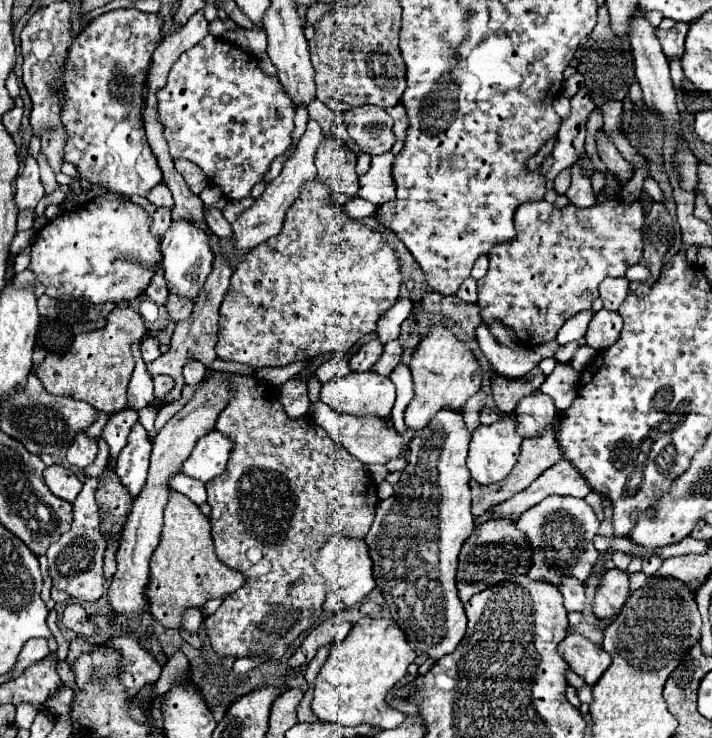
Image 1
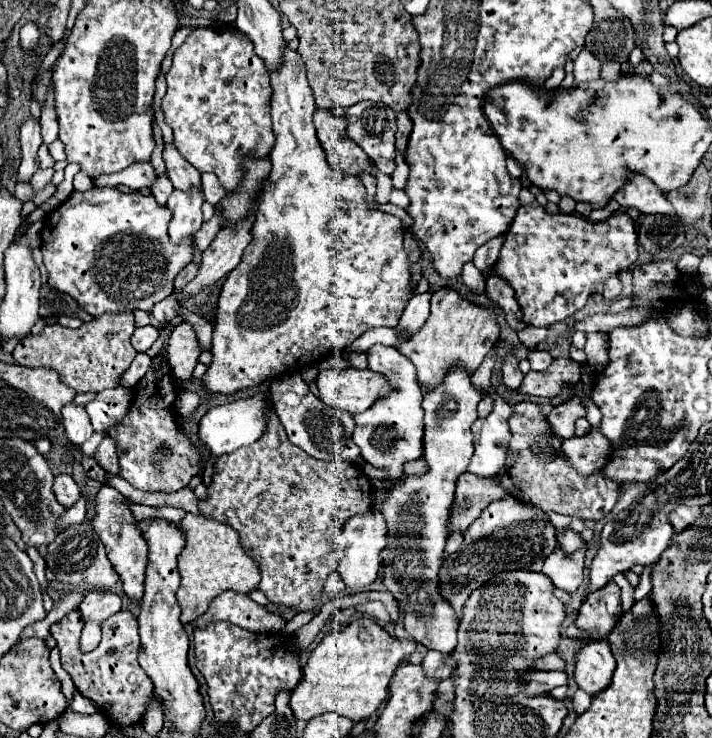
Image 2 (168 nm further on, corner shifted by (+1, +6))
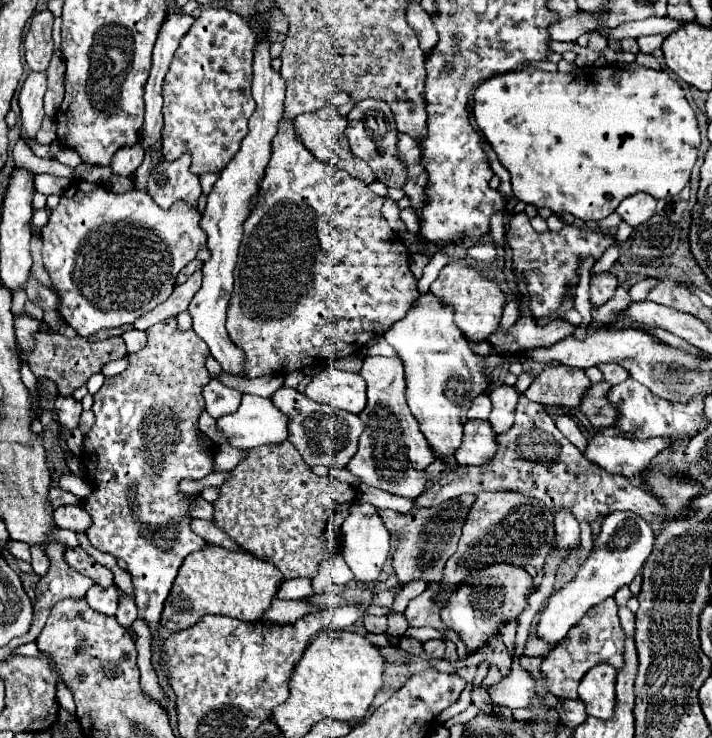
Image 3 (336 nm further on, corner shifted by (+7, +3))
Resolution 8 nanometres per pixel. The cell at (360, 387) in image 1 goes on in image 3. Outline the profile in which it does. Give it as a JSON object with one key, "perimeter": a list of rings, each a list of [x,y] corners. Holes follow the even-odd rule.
{"perimeter":[[[334,366],[318,372],[304,394],[320,404],[328,404],[350,414],[360,414],[366,408],[366,382],[360,374],[342,372]]]}

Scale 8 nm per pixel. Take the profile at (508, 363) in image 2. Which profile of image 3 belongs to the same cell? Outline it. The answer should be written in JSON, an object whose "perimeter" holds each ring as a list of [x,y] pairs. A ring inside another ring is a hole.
{"perimeter":[[[500,386],[494,388],[490,392],[490,400],[492,400],[492,412],[490,412],[490,424],[494,428],[496,434],[506,432],[512,422],[514,422],[514,412],[516,412],[516,402],[520,398],[520,390],[516,386]]]}

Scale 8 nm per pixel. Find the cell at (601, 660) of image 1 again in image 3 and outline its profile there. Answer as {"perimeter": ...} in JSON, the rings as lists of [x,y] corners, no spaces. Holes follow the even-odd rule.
{"perimeter":[[[604,662],[596,664],[584,674],[578,686],[578,694],[584,700],[586,712],[590,716],[610,718],[614,714],[616,704],[614,682],[616,682],[616,668]]]}

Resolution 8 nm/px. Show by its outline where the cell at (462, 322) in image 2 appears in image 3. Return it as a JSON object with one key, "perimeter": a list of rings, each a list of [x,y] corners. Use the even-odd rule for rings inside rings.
{"perimeter":[[[452,262],[440,270],[440,276],[430,286],[430,292],[436,294],[436,298],[442,300],[442,304],[450,306],[454,310],[454,322],[462,330],[464,338],[470,342],[470,346],[488,342],[488,338],[498,330],[500,318],[502,318],[502,306],[504,306],[504,294],[502,290],[488,280],[478,270],[466,266],[466,262]]]}

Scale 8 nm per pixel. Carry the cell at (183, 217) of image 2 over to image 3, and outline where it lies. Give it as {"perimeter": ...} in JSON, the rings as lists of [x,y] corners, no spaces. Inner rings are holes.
{"perimeter":[[[184,154],[174,162],[160,160],[150,172],[148,194],[164,208],[170,208],[178,200],[194,208],[202,190],[198,176],[190,172],[190,156]]]}

